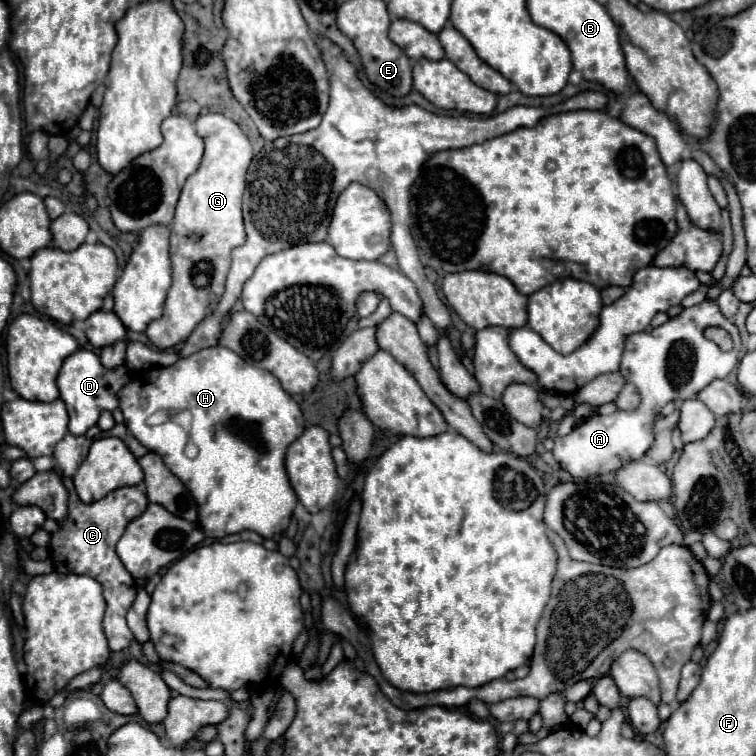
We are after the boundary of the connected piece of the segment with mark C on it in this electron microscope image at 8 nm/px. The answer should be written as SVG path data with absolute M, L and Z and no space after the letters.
M62 478L62 482L64 482L70 498L68 498L68 516L62 522L58 522L60 528L50 534L48 552L52 558L54 570L60 574L72 574L72 572L86 574L102 584L104 600L106 600L104 634L108 638L110 650L114 650L114 652L124 650L124 648L128 648L128 644L132 640L132 632L126 626L126 612L136 598L136 584L116 554L116 542L120 540L126 524L130 522L130 516L126 516L128 504L130 502L136 504L136 508L138 508L136 516L140 516L148 506L146 492L140 490L138 486L124 486L124 488L116 488L108 496L104 496L92 504L84 504L74 490L72 478Z

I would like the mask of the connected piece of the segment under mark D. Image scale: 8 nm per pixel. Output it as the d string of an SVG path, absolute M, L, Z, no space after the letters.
M76 350L74 354L70 354L60 372L58 372L58 390L60 390L60 398L64 400L68 414L70 414L70 424L68 430L74 436L82 436L90 426L94 426L100 418L102 410L112 412L118 402L116 402L116 392L130 380L130 370L126 366L118 366L118 368L106 368L98 354L92 350Z

